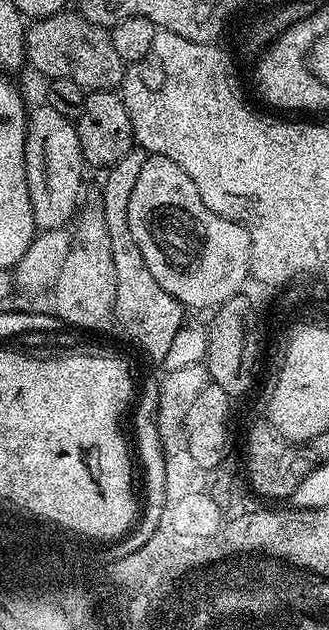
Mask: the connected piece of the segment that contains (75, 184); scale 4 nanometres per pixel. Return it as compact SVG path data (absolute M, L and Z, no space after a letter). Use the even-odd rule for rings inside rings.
M40 104L36 110L32 109L27 115L23 167L36 227L40 231L64 229L76 217L80 205L79 189L83 186L85 171L81 140L75 131L74 121L61 116L57 108L46 104Z

